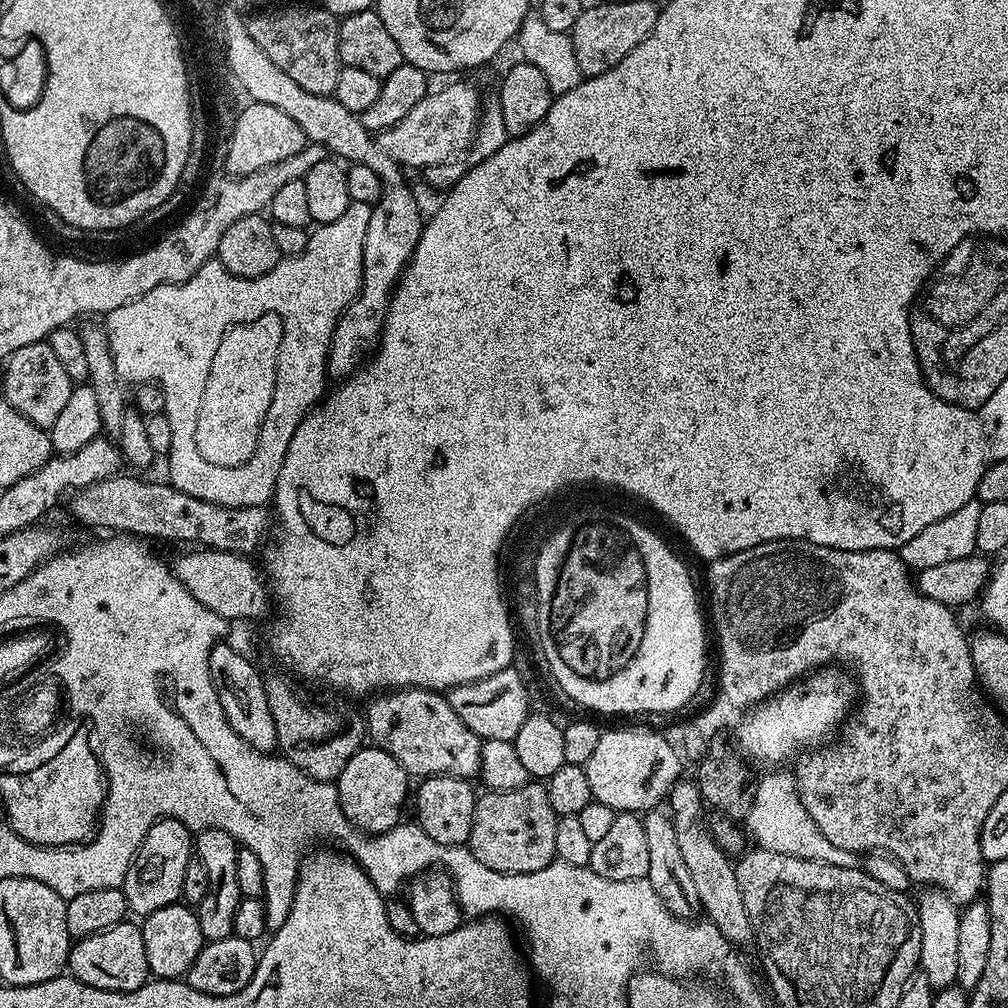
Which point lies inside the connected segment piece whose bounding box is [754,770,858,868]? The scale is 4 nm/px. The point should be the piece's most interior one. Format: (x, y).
(788, 829)

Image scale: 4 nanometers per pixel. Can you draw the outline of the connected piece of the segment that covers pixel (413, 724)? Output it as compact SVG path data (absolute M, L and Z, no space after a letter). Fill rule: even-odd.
M401 688L377 695L368 702L367 739L375 747L386 750L394 762L408 771L409 777L457 776L466 781L479 777L481 738L454 714L447 695L430 688Z

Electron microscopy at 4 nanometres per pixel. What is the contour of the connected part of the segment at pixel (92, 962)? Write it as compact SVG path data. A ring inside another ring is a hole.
M131 922L115 924L110 930L75 941L68 954L67 971L86 986L94 986L103 992L138 990L150 979L141 925Z

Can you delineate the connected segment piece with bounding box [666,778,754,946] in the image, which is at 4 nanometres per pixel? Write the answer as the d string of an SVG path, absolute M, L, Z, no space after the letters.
M681 779L668 793L666 804L674 822L674 834L678 834L682 859L686 861L688 873L694 882L694 891L698 894L698 902L707 923L714 925L733 946L751 945L754 940L752 923L750 914L746 914L746 906L742 902L742 890L738 890L736 865L733 857L716 841L710 828L703 824L706 805L700 788L691 779Z

